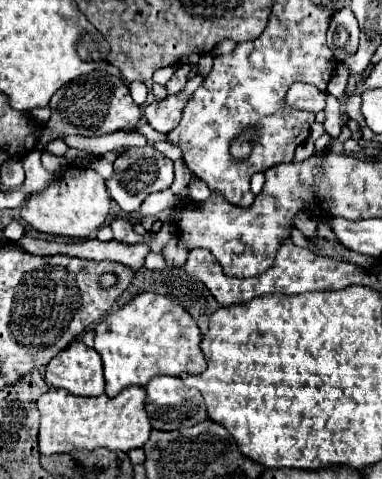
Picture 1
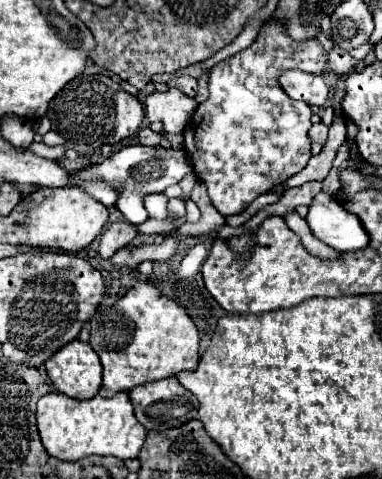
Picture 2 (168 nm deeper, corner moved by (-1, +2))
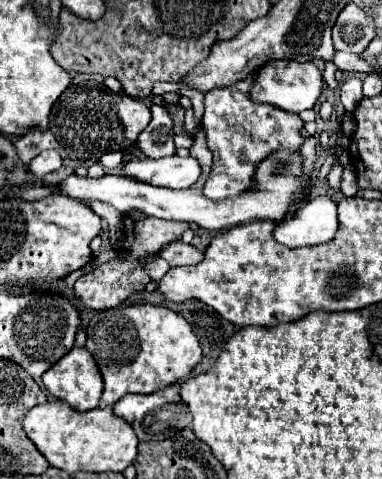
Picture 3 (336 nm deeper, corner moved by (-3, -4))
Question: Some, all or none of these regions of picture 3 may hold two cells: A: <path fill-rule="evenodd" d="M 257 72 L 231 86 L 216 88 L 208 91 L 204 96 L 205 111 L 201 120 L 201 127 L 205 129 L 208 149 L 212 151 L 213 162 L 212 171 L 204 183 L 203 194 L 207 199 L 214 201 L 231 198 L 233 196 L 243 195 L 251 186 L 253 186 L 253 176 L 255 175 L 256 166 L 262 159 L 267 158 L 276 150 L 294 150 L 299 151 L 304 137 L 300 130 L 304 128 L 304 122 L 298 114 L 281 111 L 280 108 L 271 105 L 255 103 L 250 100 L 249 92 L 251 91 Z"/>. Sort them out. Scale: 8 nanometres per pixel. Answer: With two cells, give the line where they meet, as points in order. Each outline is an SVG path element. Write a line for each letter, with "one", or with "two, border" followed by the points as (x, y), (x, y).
A: one

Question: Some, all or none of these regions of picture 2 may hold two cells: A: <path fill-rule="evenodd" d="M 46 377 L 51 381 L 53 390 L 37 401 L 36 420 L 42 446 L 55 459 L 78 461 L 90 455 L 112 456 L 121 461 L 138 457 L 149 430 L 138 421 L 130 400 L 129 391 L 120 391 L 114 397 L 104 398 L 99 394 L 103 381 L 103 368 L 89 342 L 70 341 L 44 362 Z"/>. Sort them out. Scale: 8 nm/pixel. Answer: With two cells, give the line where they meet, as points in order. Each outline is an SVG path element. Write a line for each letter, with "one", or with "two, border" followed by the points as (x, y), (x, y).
A: two, border (54, 389), (79, 399), (89, 398), (98, 394)

